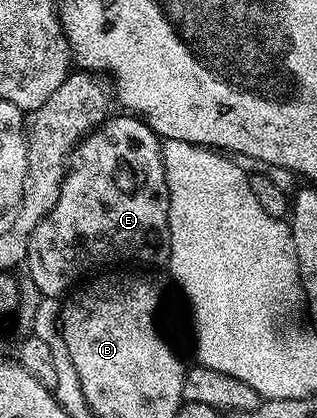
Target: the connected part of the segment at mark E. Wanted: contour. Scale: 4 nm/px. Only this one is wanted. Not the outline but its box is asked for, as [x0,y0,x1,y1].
[26,115,170,298]

